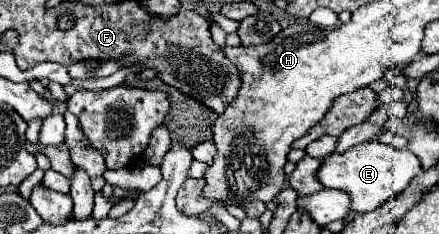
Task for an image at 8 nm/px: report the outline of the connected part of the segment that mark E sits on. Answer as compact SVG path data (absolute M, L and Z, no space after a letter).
M377 140L363 142L359 146L353 146L351 150L343 154L331 154L323 160L317 178L325 188L337 188L351 196L351 210L353 212L371 212L379 206L383 206L389 198L399 196L409 188L413 178L421 176L423 168L421 162L411 150L397 150L389 144L381 144Z

